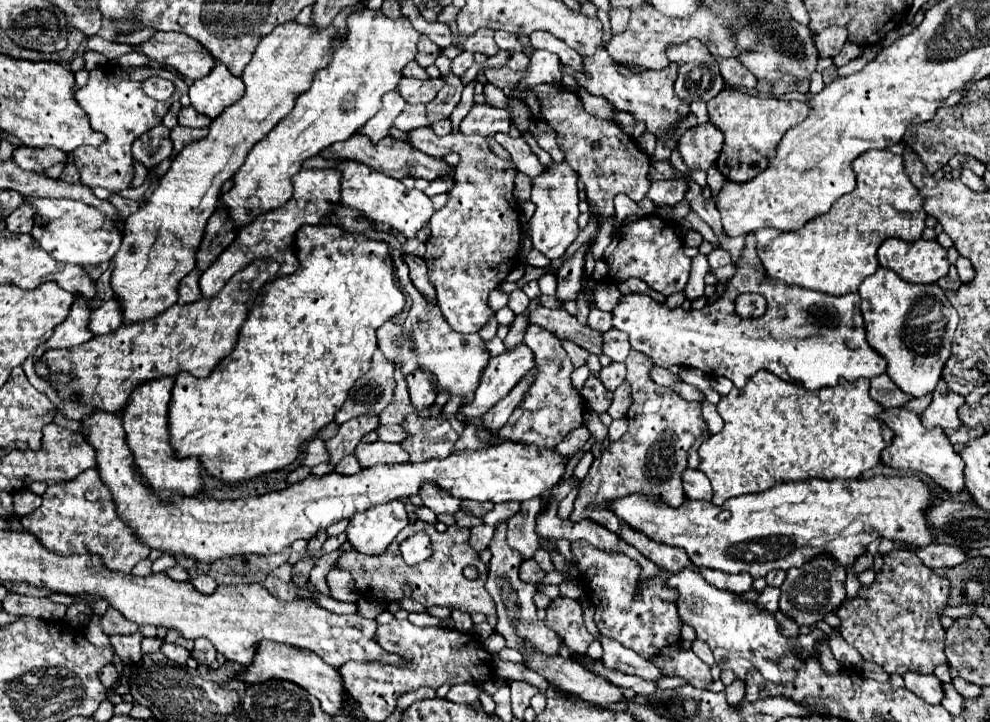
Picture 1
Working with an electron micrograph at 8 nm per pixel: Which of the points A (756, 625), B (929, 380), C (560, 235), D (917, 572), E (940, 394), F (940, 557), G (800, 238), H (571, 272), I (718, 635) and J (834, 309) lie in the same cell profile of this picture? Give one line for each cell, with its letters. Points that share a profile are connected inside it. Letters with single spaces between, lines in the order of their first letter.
A I
B
C
D
E
F
G
H
J

